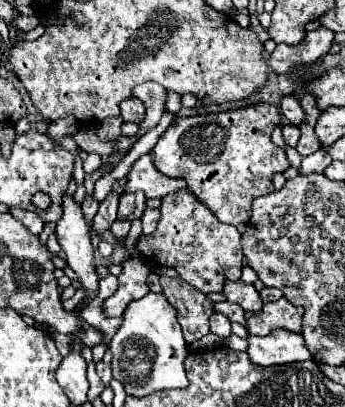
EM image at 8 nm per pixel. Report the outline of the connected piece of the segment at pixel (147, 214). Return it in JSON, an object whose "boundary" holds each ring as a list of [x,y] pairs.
{"boundary":[[[147,208],[141,216],[143,222],[143,234],[151,234],[157,228],[157,220],[159,220],[159,210],[155,208]]]}

